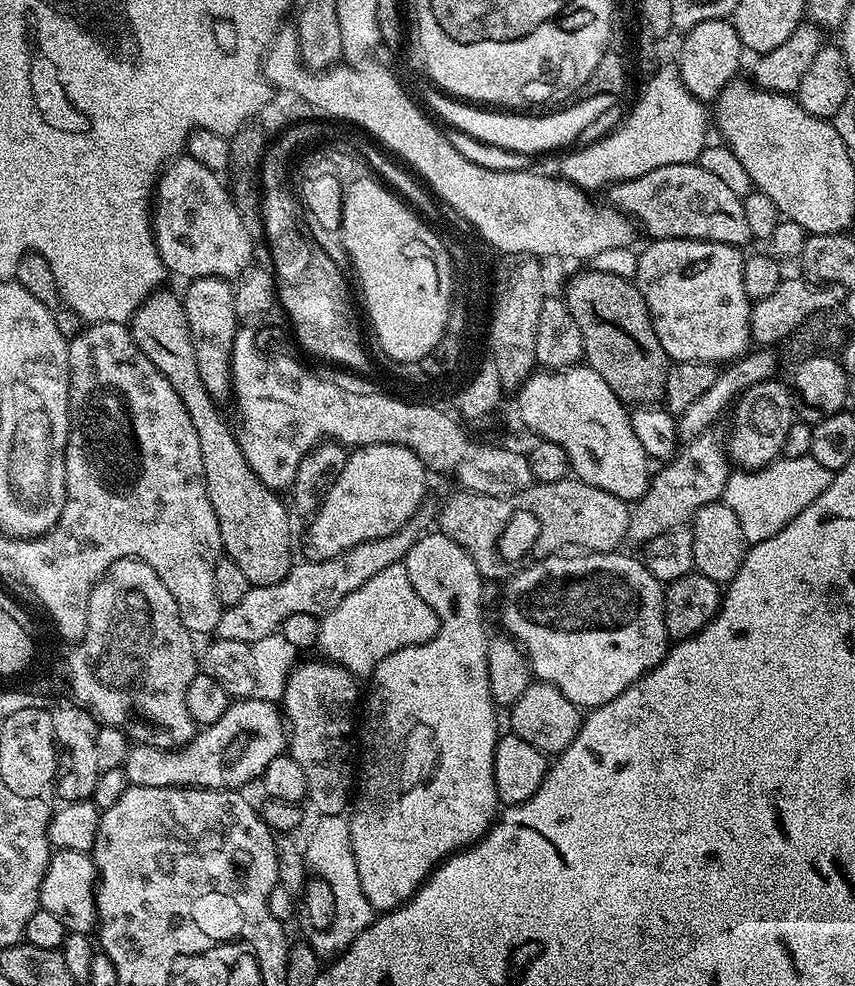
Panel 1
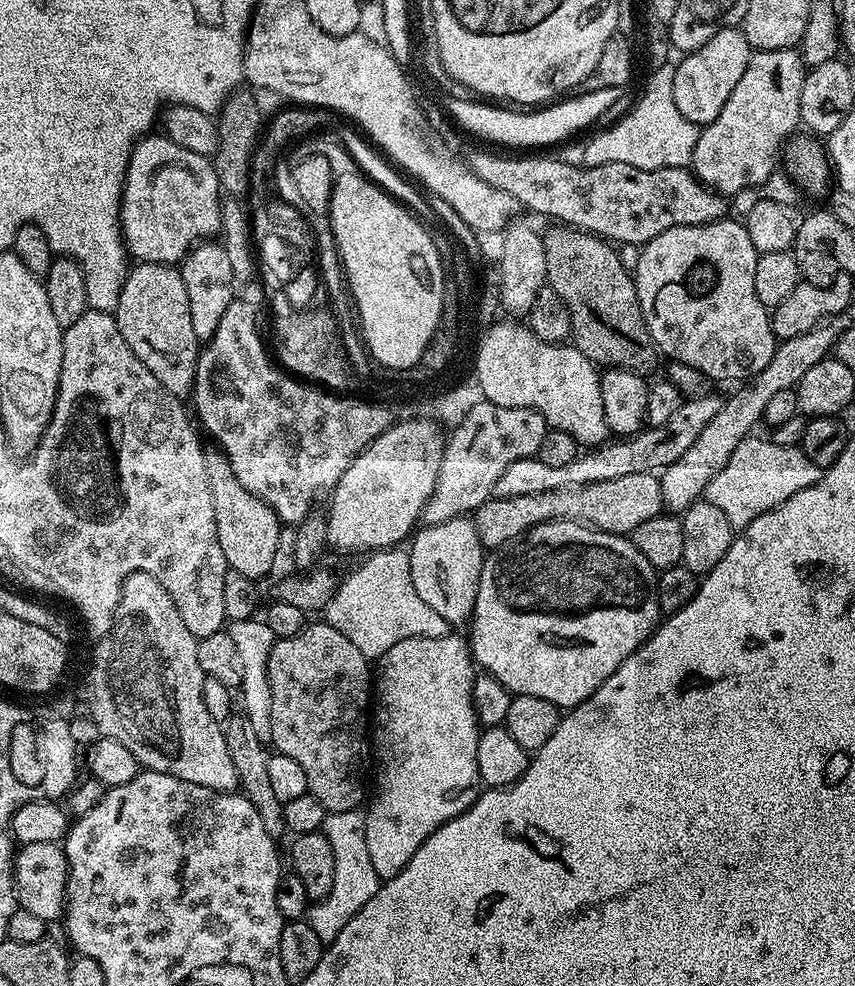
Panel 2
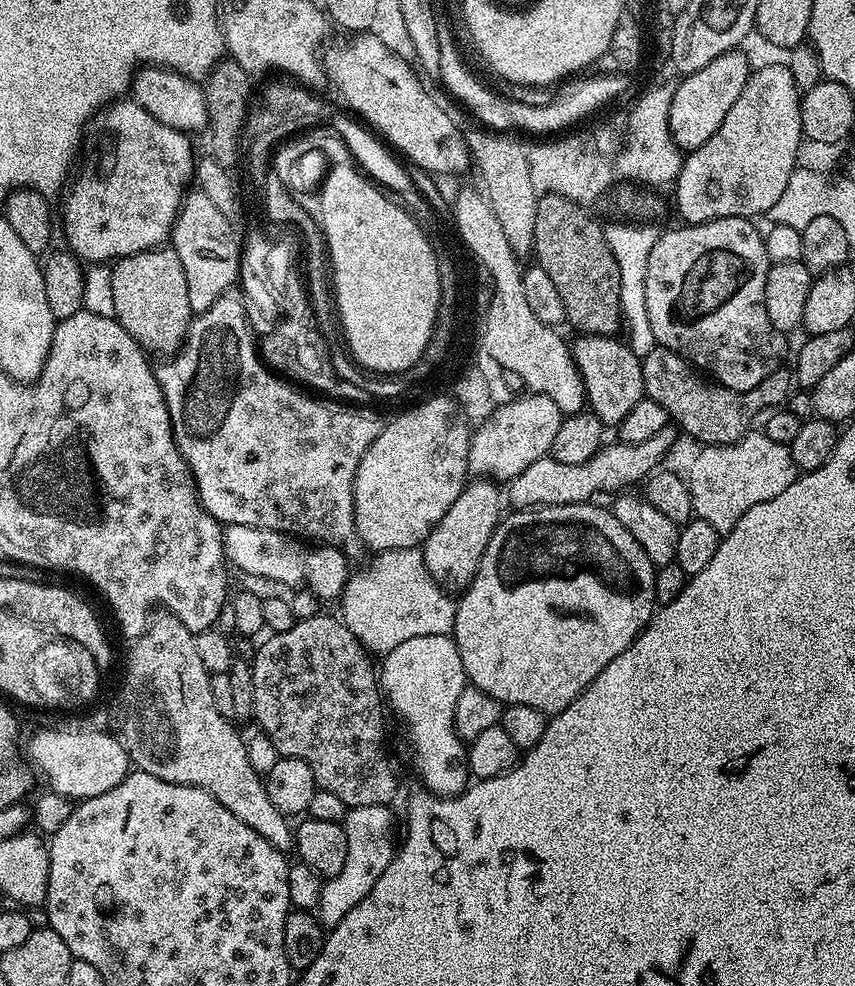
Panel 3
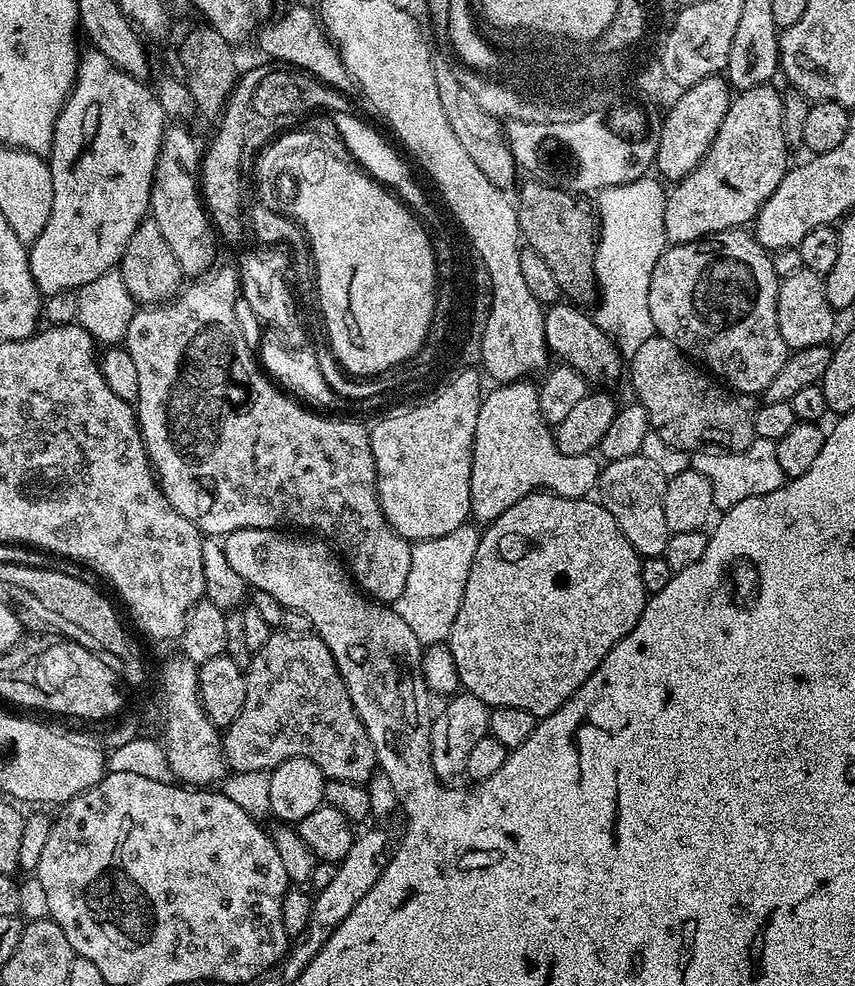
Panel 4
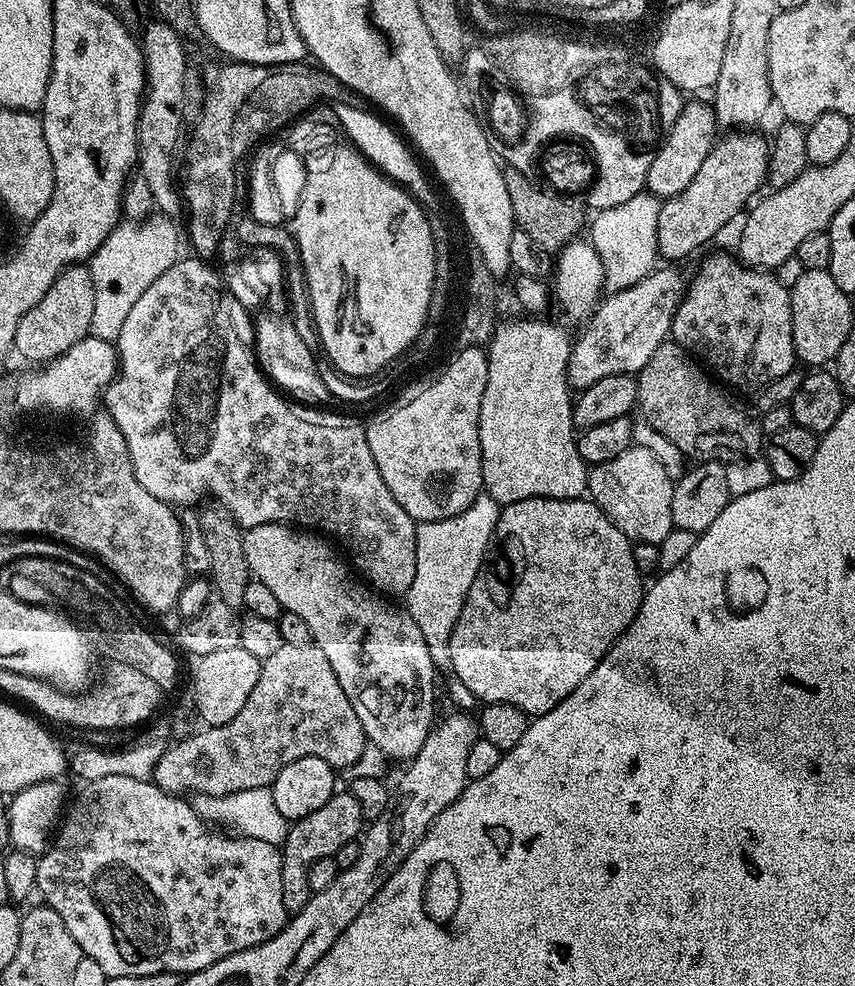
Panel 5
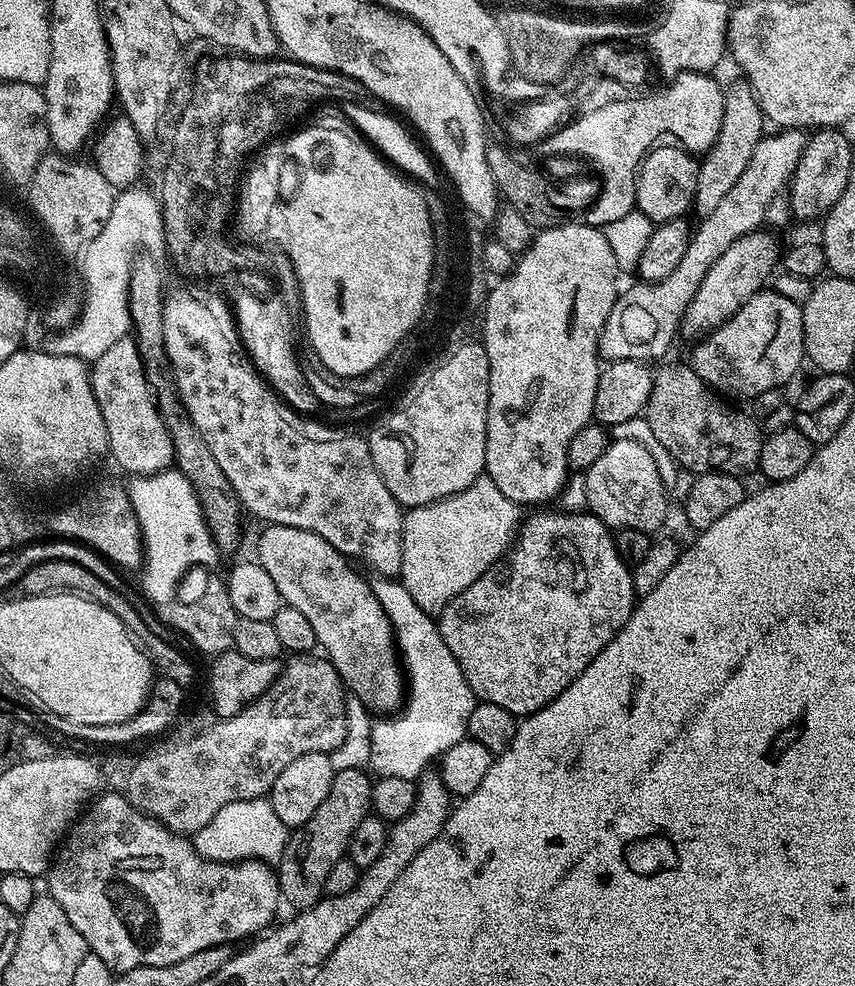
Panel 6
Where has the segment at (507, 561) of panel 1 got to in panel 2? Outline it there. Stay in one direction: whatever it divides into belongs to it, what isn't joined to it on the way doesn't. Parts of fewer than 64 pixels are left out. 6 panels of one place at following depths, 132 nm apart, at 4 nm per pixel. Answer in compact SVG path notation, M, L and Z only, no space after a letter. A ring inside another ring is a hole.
M656 472L622 474L622 478L610 478L606 482L583 484L580 488L550 490L542 494L528 494L513 500L493 498L474 513L474 523L485 549L500 550L517 541L534 526L551 520L573 520L587 524L600 532L615 536L628 536L642 522L661 515L665 511L662 486Z

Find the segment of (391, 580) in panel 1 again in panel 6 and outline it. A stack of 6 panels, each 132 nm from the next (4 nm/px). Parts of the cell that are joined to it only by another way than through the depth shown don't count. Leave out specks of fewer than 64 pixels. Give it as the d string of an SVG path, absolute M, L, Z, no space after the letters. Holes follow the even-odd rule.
M487 474L470 482L470 486L458 494L435 500L432 504L407 509L402 526L402 570L398 579L406 586L406 590L410 590L410 598L414 598L414 602L418 602L424 612L440 613L449 602L458 598L458 594L478 582L478 578L482 578L482 574L486 574L499 561L496 559L500 555L501 559L509 551L522 523L520 512L521 505L506 498L506 494L494 486Z

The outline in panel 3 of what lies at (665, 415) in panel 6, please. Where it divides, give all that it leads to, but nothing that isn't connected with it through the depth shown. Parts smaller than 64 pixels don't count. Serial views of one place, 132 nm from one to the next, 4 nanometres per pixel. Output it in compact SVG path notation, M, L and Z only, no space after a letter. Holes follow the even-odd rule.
M659 346L650 350L641 359L640 365L647 399L658 402L658 406L666 410L669 421L683 435L685 432L690 439L697 440L697 445L700 446L732 444L747 436L753 427L752 419L773 406L783 405L794 384L793 373L781 366L771 372L761 384L754 386L754 390L735 392L724 384L705 378L678 353Z

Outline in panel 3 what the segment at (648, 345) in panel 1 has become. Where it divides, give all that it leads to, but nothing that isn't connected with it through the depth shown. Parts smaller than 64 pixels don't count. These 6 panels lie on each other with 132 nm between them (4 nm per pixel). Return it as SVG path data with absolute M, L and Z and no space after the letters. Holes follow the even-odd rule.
M558 193L541 195L536 202L534 214L534 256L537 256L538 267L550 274L554 287L558 294L562 294L562 306L566 306L566 321L573 324L580 334L589 336L616 336L622 328L622 317L619 300L619 270L615 262L614 254L611 253L605 236L605 225L599 224L588 213L587 207L579 203L573 203L568 197Z

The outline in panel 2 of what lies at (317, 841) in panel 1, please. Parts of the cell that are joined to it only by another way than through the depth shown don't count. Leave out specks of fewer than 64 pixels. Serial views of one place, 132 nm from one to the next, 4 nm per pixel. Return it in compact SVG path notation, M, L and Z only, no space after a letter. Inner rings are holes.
M330 812L326 816L326 827L322 836L328 839L328 846L332 850L330 858L334 862L334 886L330 886L330 894L326 898L309 903L306 919L310 930L318 934L324 945L334 942L338 934L342 934L342 926L374 898L382 883L378 873L374 870L374 862L370 862L370 850L366 850L364 837L364 812Z

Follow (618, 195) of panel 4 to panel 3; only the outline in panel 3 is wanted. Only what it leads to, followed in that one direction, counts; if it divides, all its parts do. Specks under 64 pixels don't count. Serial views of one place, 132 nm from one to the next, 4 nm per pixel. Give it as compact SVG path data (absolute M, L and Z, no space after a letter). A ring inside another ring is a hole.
M620 222L624 224L608 224L605 227L607 244L614 254L619 270L619 300L621 317L623 318L626 342L637 356L643 358L656 347L650 320L646 315L646 265L649 262L650 250L659 236L659 231L653 225L638 222Z

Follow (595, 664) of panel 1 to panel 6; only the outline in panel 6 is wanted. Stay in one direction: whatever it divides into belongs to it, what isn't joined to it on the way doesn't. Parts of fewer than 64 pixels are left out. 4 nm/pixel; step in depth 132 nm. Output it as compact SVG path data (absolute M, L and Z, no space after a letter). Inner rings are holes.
M548 510L537 511L540 512L537 516L532 516L529 520L527 517L521 523L518 535L514 540L514 547L506 556L508 568L500 568L501 566L489 568L486 574L482 574L482 578L478 578L478 582L474 582L466 591L458 594L458 598L454 598L438 613L442 638L446 642L446 646L450 646L450 654L454 654L454 658L462 666L462 674L468 685L471 686L473 694L485 704L502 706L502 710L510 710L512 715L517 718L530 716L532 713L542 710L550 701L558 698L558 694L562 694L562 690L566 690L572 685L582 674L582 670L586 670L586 666L590 666L590 662L594 662L594 658L598 658L598 654L603 648L616 637L618 630L622 630L622 626L626 626L638 600L632 581L632 568L625 564L618 554L613 529L587 510L583 512L544 511Z

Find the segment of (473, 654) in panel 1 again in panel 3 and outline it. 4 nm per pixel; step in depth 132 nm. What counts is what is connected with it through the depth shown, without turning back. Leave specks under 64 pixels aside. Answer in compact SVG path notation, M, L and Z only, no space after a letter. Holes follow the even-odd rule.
M488 478L469 479L462 494L454 498L454 506L442 514L442 522L438 522L438 526L434 526L434 530L424 539L422 551L426 570L449 594L463 593L468 587L478 570L478 562L482 562L482 554L490 538L496 533L496 526L502 519L502 492L495 487L499 488ZM451 635L410 638L383 657L378 683L387 707L408 723L412 760L427 791L438 796L459 796L470 784L466 744L454 730L454 706L466 687L458 646Z

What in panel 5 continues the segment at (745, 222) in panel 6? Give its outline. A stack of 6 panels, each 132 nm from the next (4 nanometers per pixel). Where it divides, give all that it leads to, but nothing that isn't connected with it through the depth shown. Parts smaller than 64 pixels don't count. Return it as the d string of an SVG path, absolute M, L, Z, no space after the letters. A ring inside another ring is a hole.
M657 267L655 271L642 278L636 285L628 289L607 295L596 305L594 311L587 317L588 325L584 328L584 333L575 337L568 363L568 383L573 389L583 390L594 386L594 382L599 382L602 378L610 378L610 374L639 374L650 362L654 350L662 346L664 341L669 339L674 322L674 314L682 302L686 291L686 276L680 272L675 272L675 267Z

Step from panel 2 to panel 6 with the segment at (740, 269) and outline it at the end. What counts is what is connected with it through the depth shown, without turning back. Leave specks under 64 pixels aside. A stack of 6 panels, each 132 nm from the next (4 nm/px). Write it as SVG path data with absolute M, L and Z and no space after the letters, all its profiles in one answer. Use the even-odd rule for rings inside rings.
M761 290L751 296L728 321L707 333L697 344L700 345L692 352L690 367L696 371L698 378L702 378L702 382L706 382L721 397L737 396L744 402L750 402L766 390L783 389L784 383L799 370L800 363L805 363L804 310L801 305L790 302L790 298L782 298L782 294L775 290Z

